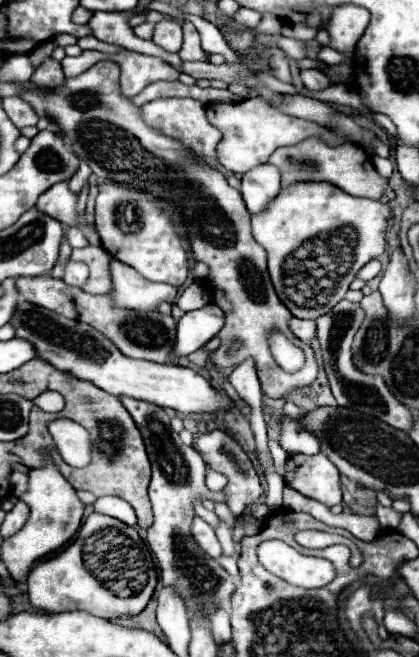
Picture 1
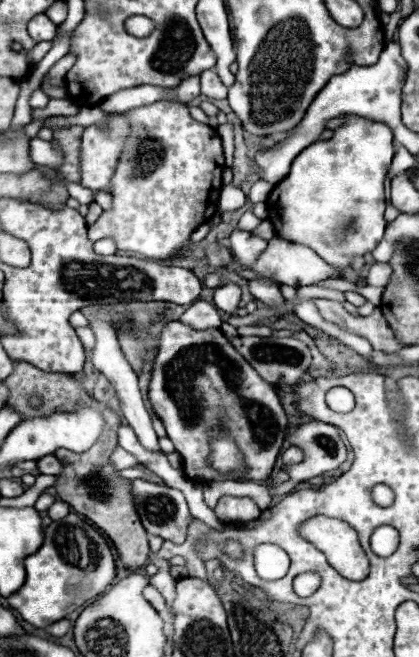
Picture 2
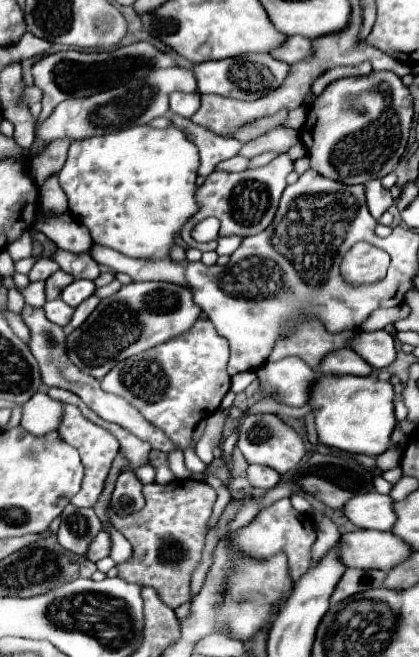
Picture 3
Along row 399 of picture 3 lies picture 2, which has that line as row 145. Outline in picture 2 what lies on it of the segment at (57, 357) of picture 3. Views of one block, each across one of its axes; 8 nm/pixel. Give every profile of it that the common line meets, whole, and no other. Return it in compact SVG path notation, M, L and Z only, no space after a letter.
M114 118L106 132L98 130L96 126L84 128L84 134L82 134L82 156L80 156L80 184L84 188L90 188L94 192L96 190L110 190L110 178L114 174L120 150L124 148L124 140L126 140L126 132L128 132L126 126L128 126L126 118Z

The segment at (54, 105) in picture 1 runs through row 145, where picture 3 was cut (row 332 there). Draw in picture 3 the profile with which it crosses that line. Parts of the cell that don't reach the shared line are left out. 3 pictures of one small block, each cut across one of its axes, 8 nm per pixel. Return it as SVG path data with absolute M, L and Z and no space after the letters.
M132 282L128 286L122 286L114 296L104 298L98 304L98 308L88 316L88 320L80 328L76 328L74 332L68 334L66 354L82 372L100 380L118 362L186 332L188 328L192 328L192 324L198 320L198 316L200 316L200 308L194 304L190 290L186 290L182 286L174 286L170 282Z

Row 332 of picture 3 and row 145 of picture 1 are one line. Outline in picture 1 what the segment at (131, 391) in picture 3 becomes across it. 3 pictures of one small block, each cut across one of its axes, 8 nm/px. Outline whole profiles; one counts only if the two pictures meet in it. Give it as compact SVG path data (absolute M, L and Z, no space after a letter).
M160 98L160 100L140 106L140 110L142 110L142 120L150 128L178 138L178 142L182 142L198 158L216 160L216 148L218 148L218 142L222 142L222 134L220 130L210 126L210 122L206 120L206 104L194 98Z

